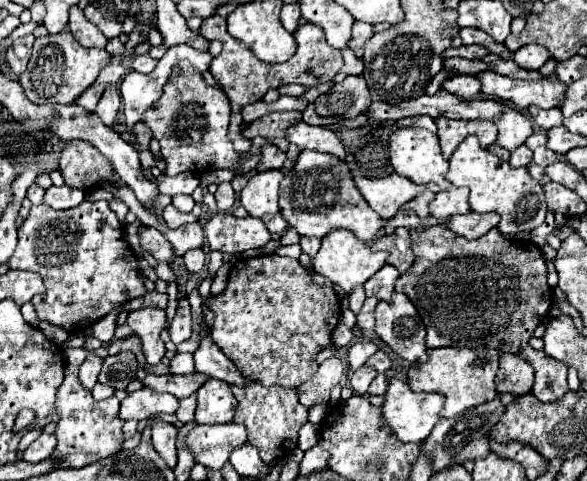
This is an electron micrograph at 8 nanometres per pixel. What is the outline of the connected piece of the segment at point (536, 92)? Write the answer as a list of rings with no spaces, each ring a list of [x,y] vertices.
[[[486,70],[486,72],[480,72],[476,74],[476,78],[480,78],[480,86],[482,86],[482,94],[488,96],[488,98],[500,98],[500,100],[508,100],[512,104],[516,104],[520,110],[536,104],[538,108],[554,108],[554,106],[560,106],[562,100],[564,100],[564,84],[558,80],[558,76],[554,80],[550,78],[540,78],[536,82],[528,82],[528,80],[512,80],[508,76],[500,76],[492,70]]]

